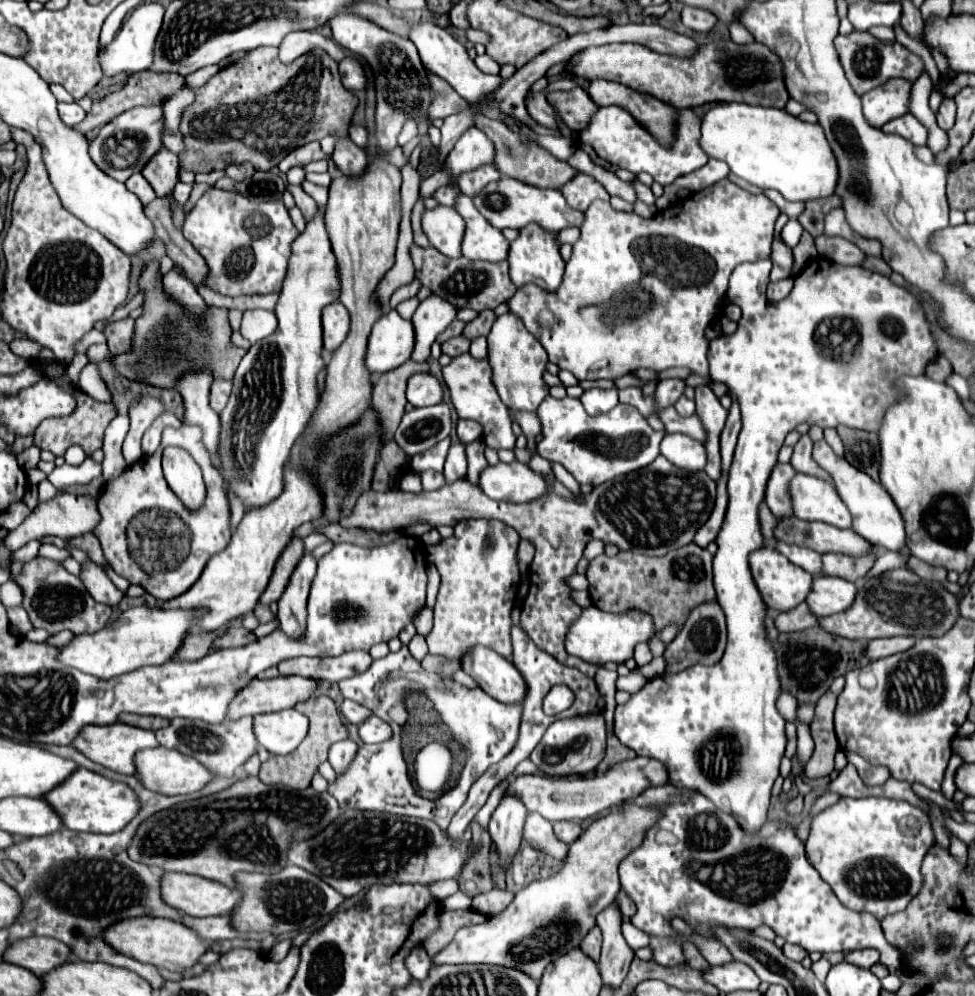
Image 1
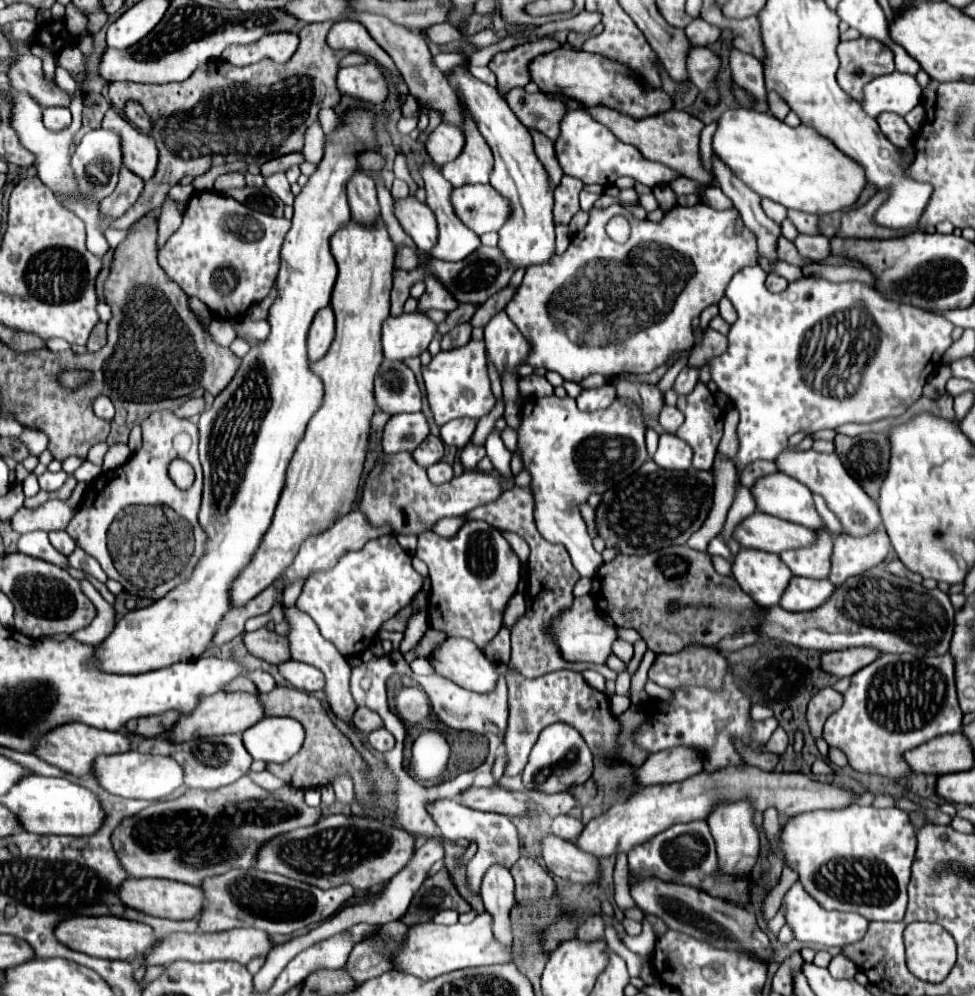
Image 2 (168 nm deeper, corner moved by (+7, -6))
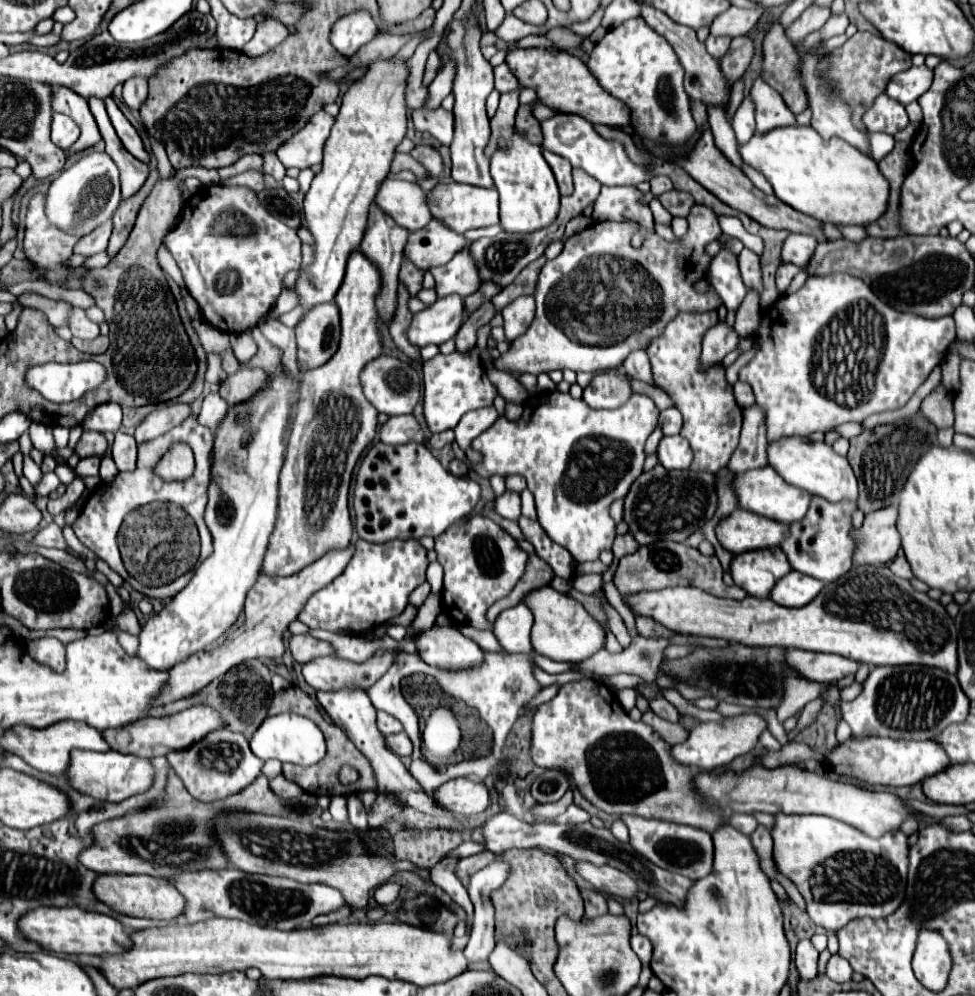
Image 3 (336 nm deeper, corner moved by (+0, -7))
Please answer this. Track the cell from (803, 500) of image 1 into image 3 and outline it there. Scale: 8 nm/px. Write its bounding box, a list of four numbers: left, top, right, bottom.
[734,467,812,525]

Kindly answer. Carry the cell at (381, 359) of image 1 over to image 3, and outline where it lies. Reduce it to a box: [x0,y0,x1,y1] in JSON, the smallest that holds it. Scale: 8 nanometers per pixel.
[406,295,464,347]

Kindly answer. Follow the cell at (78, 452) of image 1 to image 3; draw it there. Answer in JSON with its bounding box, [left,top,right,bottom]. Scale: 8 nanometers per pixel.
[76,457,100,477]

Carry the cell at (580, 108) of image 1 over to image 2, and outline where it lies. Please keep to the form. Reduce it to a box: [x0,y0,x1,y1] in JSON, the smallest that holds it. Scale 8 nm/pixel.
[505,88,565,140]

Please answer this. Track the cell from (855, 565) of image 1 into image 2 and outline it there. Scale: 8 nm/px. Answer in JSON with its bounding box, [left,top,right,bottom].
[829,528,891,586]

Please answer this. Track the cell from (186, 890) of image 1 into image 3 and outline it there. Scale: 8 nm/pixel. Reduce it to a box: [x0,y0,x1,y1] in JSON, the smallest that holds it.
[94,875,184,919]

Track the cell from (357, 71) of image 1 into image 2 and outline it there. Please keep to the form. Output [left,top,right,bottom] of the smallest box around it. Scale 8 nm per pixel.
[337,62,389,104]

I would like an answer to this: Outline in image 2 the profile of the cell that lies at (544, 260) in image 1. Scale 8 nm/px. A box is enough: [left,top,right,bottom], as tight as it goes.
[451,68,555,268]

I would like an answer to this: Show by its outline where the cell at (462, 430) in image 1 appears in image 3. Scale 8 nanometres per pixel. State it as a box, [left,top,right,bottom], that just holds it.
[454,407,498,464]

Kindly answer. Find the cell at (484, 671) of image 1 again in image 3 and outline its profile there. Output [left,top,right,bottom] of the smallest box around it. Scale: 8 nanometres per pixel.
[416,627,484,671]

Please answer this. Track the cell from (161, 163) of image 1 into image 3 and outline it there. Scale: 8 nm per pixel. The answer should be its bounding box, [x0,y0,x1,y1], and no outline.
[104,97,150,165]

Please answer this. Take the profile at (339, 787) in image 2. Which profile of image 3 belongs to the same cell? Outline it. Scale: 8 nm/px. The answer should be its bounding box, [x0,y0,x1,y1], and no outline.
[348,795,368,831]

